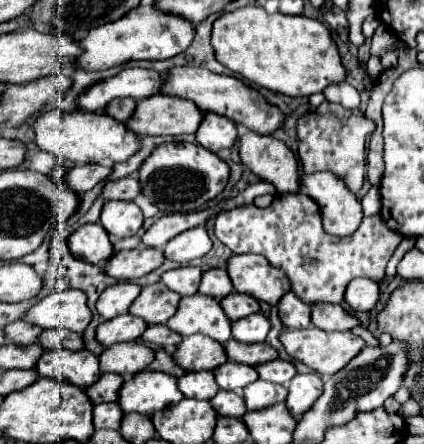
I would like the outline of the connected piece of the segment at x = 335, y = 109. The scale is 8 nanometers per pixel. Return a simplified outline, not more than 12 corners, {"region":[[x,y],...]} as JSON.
{"region":[[333,102],[297,120],[303,174],[357,194],[373,120]]}

